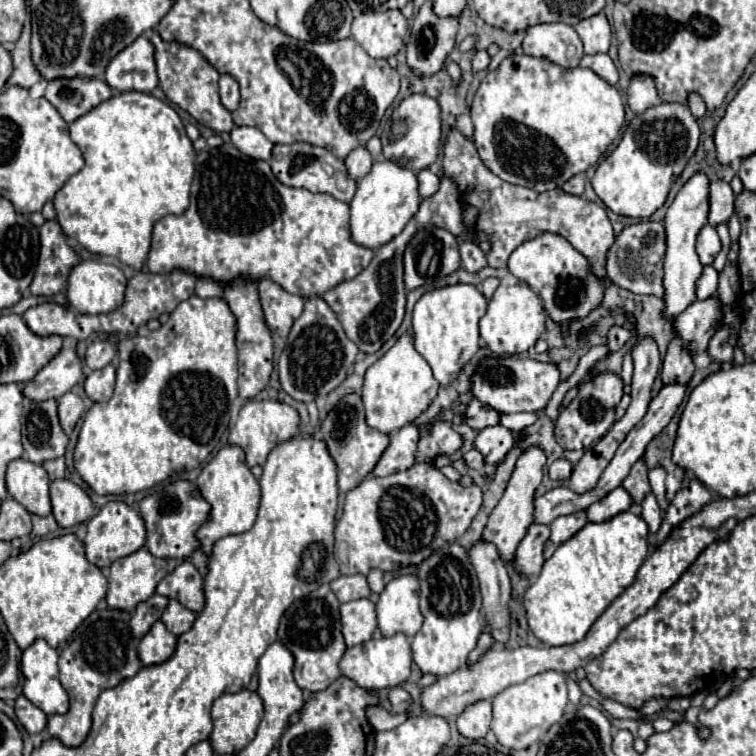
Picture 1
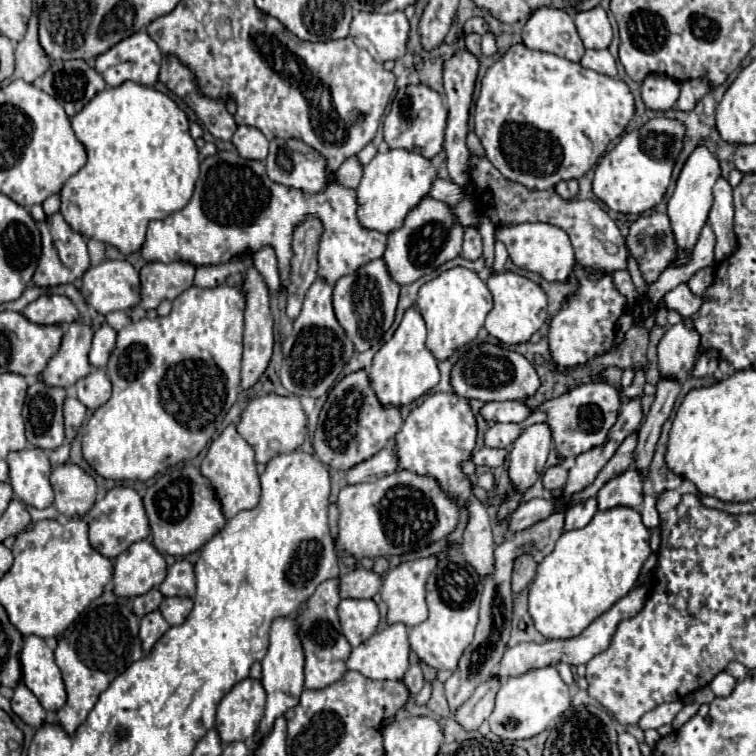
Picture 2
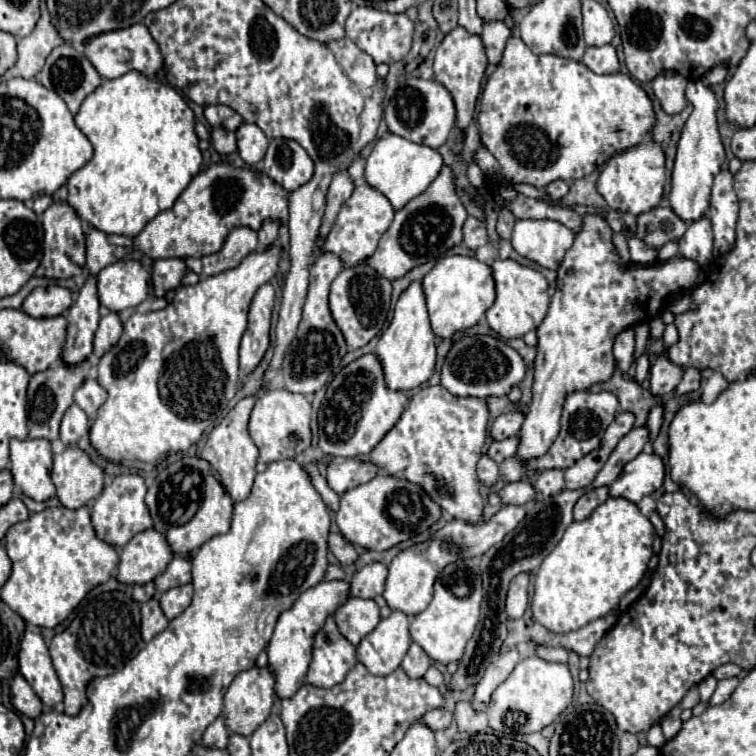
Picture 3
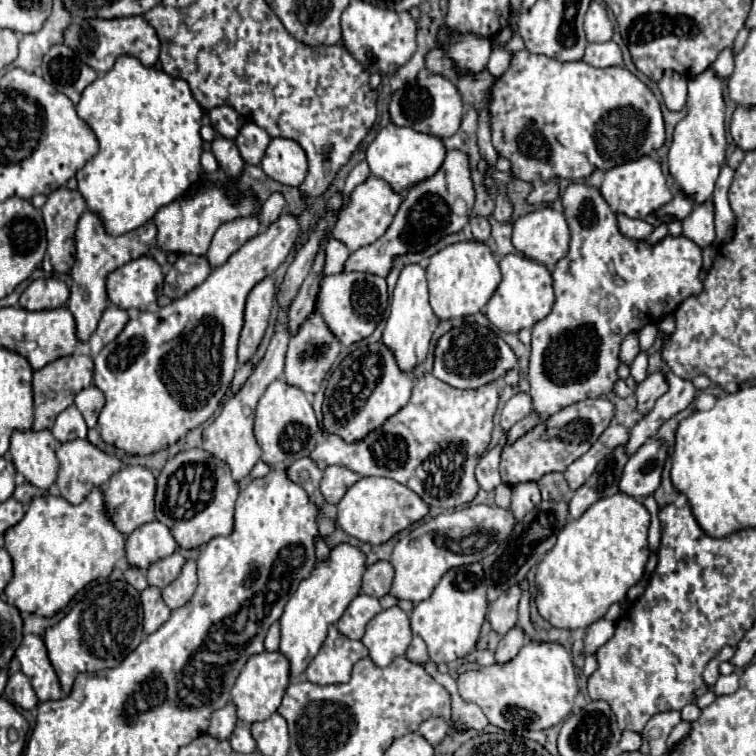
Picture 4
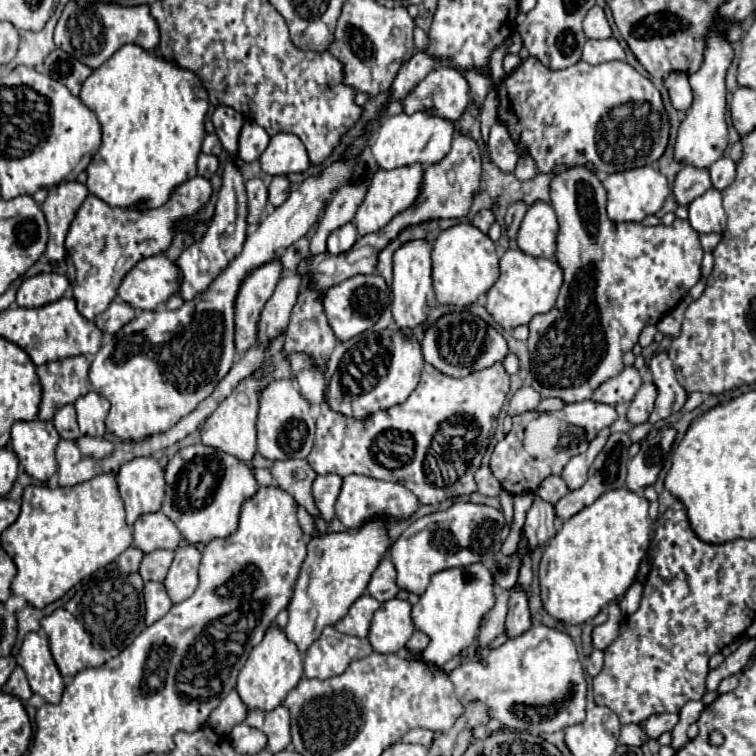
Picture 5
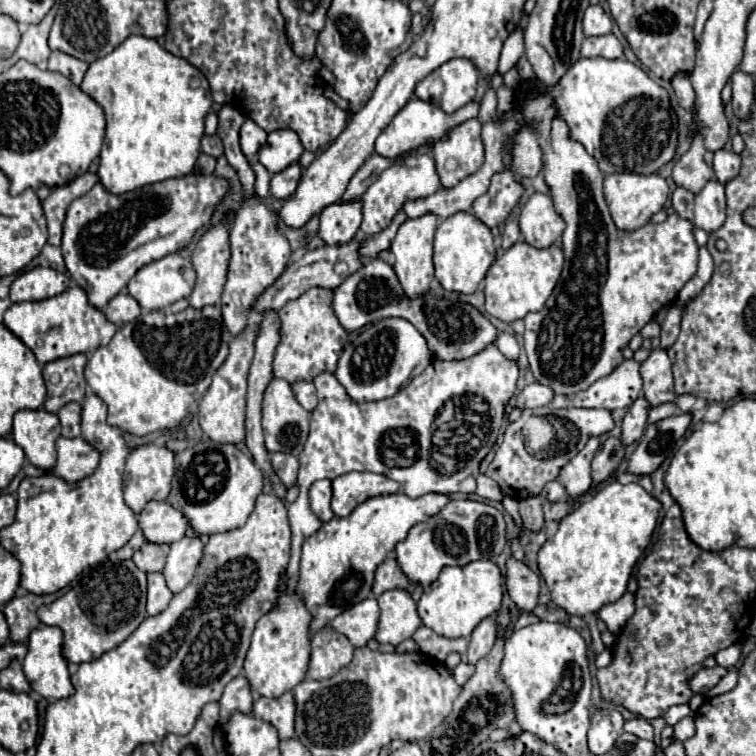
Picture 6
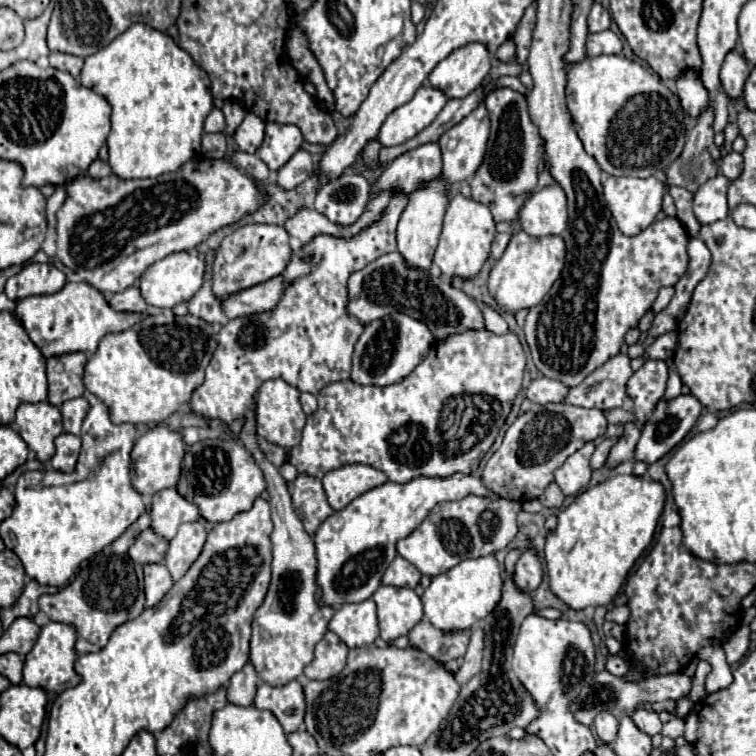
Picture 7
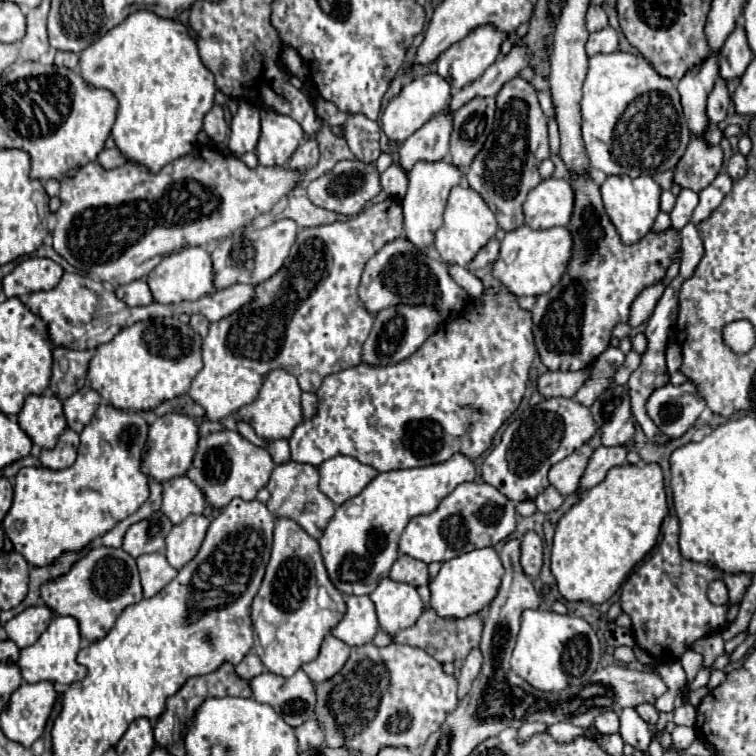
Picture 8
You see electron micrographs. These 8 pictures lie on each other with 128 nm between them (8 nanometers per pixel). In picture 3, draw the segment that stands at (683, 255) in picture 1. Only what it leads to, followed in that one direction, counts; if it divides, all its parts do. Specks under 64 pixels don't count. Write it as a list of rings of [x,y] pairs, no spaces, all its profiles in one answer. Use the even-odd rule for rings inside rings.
[[[690,82],[686,88],[686,98],[692,102],[694,112],[690,114],[688,122],[684,124],[676,162],[672,170],[672,190],[670,190],[670,208],[678,218],[682,218],[686,224],[692,224],[700,220],[708,206],[710,206],[710,188],[714,176],[720,172],[724,164],[724,146],[720,142],[718,126],[716,126],[716,96],[704,82]]]

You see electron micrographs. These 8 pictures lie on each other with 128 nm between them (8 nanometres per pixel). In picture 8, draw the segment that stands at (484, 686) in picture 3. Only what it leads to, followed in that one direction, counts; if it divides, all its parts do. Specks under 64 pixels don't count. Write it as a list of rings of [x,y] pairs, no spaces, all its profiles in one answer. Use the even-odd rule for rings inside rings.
[[[529,531],[521,540],[520,564],[524,574],[534,578],[543,566],[543,540],[534,531]]]

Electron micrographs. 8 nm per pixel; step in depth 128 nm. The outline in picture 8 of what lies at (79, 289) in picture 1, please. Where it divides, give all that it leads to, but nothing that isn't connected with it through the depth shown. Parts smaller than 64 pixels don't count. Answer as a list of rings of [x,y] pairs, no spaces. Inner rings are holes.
[[[184,248],[180,252],[168,254],[160,260],[160,264],[146,278],[152,298],[160,304],[176,304],[184,300],[198,300],[206,296],[206,292],[214,290],[212,284],[212,260],[204,248]]]

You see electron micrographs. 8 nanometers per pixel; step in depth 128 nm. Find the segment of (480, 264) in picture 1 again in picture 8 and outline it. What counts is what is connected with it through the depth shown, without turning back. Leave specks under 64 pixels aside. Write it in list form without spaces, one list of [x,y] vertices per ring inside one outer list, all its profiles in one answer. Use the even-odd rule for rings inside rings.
[[[514,78],[506,82],[498,92],[494,128],[484,148],[478,152],[478,156],[466,170],[470,188],[484,198],[488,208],[496,214],[498,226],[502,230],[508,232],[524,224],[522,204],[528,192],[542,182],[538,174],[538,164],[546,158],[550,158],[548,120],[538,104],[536,92],[530,86],[530,82]]]

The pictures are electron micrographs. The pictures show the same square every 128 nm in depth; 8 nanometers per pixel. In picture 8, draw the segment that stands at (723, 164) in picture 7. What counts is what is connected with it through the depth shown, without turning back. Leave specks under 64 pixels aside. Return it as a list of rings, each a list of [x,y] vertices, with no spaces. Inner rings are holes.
[[[734,154],[734,156],[730,158],[730,162],[728,162],[726,172],[730,174],[730,178],[732,178],[732,180],[742,178],[742,176],[746,174],[746,158],[744,158],[742,154]]]

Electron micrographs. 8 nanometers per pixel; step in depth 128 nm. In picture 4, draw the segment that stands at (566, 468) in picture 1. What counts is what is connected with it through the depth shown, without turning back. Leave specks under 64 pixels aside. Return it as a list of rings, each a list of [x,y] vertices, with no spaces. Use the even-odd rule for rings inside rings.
[[[562,472],[544,474],[544,476],[538,480],[538,488],[540,488],[544,500],[570,500],[570,496],[574,494],[574,492],[568,488]]]

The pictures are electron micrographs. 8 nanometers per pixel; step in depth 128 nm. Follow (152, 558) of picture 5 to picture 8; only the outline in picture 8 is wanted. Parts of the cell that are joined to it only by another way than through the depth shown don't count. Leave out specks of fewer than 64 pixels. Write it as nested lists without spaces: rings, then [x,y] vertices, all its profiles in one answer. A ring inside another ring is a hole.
[[[156,512],[150,520],[142,520],[138,524],[132,524],[124,536],[122,548],[132,556],[138,558],[142,554],[154,554],[154,552],[164,552],[166,548],[166,536],[170,532],[172,524]]]

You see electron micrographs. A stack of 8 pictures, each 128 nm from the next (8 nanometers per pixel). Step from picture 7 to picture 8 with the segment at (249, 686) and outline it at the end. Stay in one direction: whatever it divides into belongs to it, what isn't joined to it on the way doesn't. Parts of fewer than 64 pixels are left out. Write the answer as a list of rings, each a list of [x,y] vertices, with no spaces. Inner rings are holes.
[[[250,652],[238,666],[236,666],[236,674],[240,676],[240,678],[244,678],[246,682],[250,682],[252,678],[256,678],[258,674],[262,674],[264,672],[264,666],[262,666],[262,662],[258,660],[258,656],[254,654],[254,652]]]

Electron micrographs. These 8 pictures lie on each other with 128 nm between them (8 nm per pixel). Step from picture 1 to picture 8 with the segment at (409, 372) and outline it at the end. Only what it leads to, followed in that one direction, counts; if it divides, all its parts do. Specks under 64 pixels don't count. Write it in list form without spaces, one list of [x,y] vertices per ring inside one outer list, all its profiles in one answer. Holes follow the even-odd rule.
[[[448,162],[438,164],[416,164],[408,172],[408,192],[402,200],[404,208],[404,238],[416,246],[418,252],[428,254],[428,248],[434,244],[434,234],[442,226],[442,216],[446,208],[448,194],[454,186],[458,186],[462,172]]]

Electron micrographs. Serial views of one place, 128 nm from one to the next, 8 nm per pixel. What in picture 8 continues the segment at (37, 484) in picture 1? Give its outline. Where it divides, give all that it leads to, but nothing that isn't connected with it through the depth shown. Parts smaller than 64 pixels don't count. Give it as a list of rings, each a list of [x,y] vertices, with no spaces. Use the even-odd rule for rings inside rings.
[[[28,396],[20,414],[18,426],[40,448],[54,448],[58,436],[66,428],[62,402],[56,396]]]

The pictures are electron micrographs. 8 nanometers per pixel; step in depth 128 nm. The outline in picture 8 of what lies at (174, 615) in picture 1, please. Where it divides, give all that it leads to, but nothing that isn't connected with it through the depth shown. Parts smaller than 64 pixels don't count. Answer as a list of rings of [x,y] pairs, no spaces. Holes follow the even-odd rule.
[[[188,516],[182,524],[172,528],[166,538],[166,560],[172,568],[180,570],[196,556],[208,526],[206,516]]]

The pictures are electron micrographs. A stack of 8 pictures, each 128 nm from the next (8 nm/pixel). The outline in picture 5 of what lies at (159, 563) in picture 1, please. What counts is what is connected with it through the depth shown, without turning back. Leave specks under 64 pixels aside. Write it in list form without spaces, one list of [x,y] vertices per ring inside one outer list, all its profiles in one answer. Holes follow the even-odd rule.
[[[162,512],[146,514],[134,526],[134,548],[144,554],[154,552],[156,548],[176,550],[180,544],[180,532]]]

